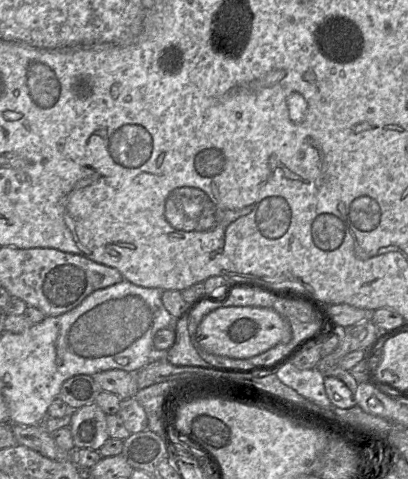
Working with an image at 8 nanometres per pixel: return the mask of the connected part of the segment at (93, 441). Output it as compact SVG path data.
M95 402L72 411L70 430L75 448L98 451L110 437L107 415Z

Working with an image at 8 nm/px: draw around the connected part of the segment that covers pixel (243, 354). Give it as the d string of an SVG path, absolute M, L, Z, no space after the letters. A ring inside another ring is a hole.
M220 307L208 313L200 322L194 345L208 353L235 359L248 359L278 344L286 344L292 338L289 322L273 308Z

